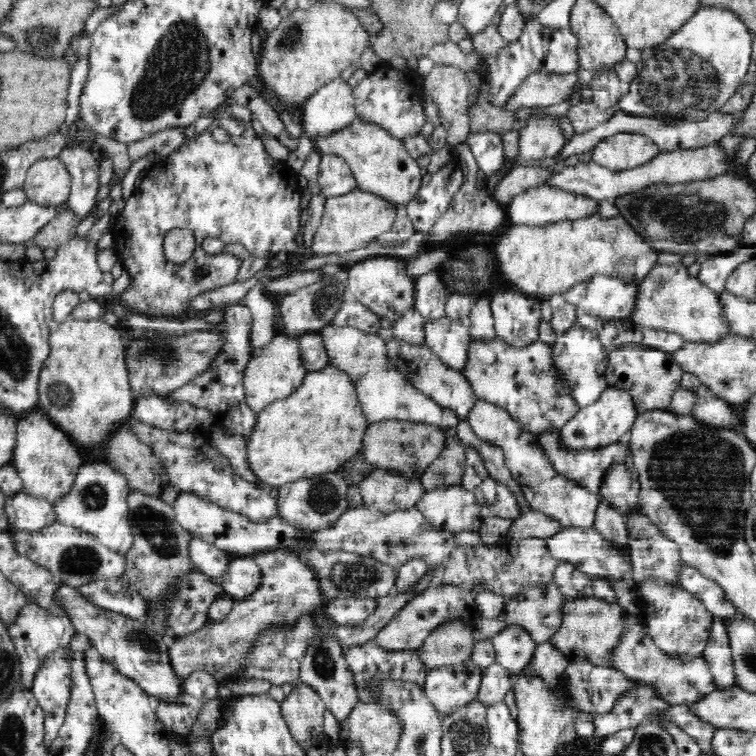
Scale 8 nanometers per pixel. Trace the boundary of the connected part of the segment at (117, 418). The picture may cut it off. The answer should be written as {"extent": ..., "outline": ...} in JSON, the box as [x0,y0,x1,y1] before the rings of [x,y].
{"extent":[36,317,136,446],"outline":[[[69,317],[49,334],[51,352],[39,375],[36,409],[43,411],[54,426],[80,446],[100,446],[133,414],[136,398],[132,396],[129,382],[125,338],[125,334],[120,334],[103,318]]]}

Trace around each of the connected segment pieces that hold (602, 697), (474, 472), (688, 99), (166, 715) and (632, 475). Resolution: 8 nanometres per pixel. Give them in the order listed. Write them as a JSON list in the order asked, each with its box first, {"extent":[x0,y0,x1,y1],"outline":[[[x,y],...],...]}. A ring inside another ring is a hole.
[{"extent":[562,658,636,715],"outline":[[[581,658],[570,659],[566,670],[563,673],[562,683],[568,683],[568,694],[572,697],[574,704],[578,706],[582,715],[604,714],[614,708],[614,702],[624,691],[630,690],[636,683],[629,679],[624,673],[618,672],[614,668],[604,668],[594,666],[587,660]]]},{"extent":[462,445,521,520],"outline":[[[465,445],[465,458],[462,486],[477,498],[482,520],[492,516],[518,520],[521,517],[518,500],[506,486],[490,477],[480,453],[473,446]]]},{"extent":[617,8,754,125],"outline":[[[700,8],[676,34],[658,46],[643,49],[638,72],[630,81],[628,93],[621,96],[617,109],[639,117],[661,119],[666,124],[676,125],[681,121],[701,121],[716,112],[736,92],[748,74],[754,35],[741,18],[722,8]]]},{"extent":[155,701,198,736],"outline":[[[158,701],[155,704],[157,717],[172,734],[188,736],[196,718],[198,718],[195,704],[167,704],[164,701]]]},{"extent":[599,462,642,518],"outline":[[[616,462],[606,470],[599,488],[599,499],[618,509],[624,518],[639,510],[639,498],[642,494],[638,472],[631,472],[625,462]]]}]

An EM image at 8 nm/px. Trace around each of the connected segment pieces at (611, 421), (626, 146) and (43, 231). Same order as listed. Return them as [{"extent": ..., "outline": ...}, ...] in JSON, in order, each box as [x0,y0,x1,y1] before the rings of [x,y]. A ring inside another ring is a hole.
[{"extent":[559,387,639,450],"outline":[[[609,387],[602,392],[597,402],[581,408],[579,412],[559,430],[561,442],[573,450],[594,450],[595,447],[618,443],[620,436],[631,430],[639,416],[630,392],[618,387]]]},{"extent":[591,131,658,171],"outline":[[[622,131],[604,138],[592,150],[591,160],[608,170],[622,171],[642,166],[658,153],[658,146],[648,136]]]},{"extent":[33,207,80,249],"outline":[[[66,207],[64,212],[58,213],[48,225],[38,230],[33,241],[42,249],[57,249],[75,236],[80,221],[80,217],[76,217],[76,213],[70,207]]]}]

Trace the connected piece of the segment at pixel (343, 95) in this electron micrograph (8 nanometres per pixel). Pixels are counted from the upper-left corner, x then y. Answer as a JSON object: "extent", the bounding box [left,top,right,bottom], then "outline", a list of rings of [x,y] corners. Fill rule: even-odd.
{"extent":[302,77,358,139],"outline":[[[340,77],[320,86],[304,106],[302,135],[309,139],[318,134],[334,134],[334,130],[342,130],[358,117],[353,89]]]}

